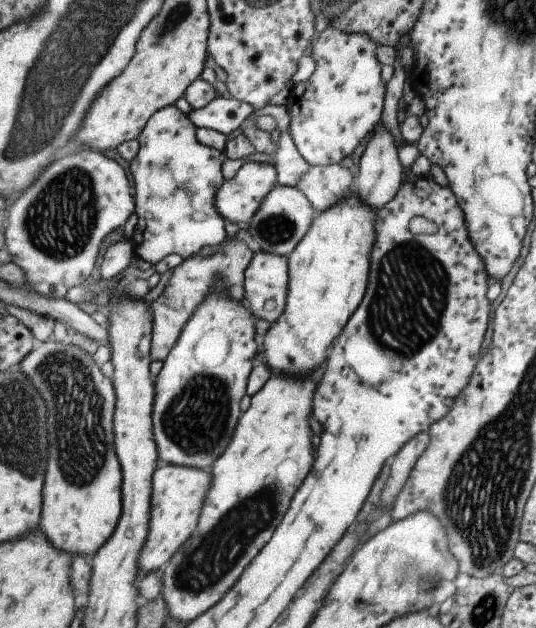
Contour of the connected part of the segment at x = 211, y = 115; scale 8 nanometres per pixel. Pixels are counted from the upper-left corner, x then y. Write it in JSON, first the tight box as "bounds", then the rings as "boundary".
{"bounds":[189,97,255,135],"boundary":[[[217,97],[203,108],[192,109],[189,116],[198,128],[205,127],[227,135],[243,125],[255,110],[248,102]]]}

